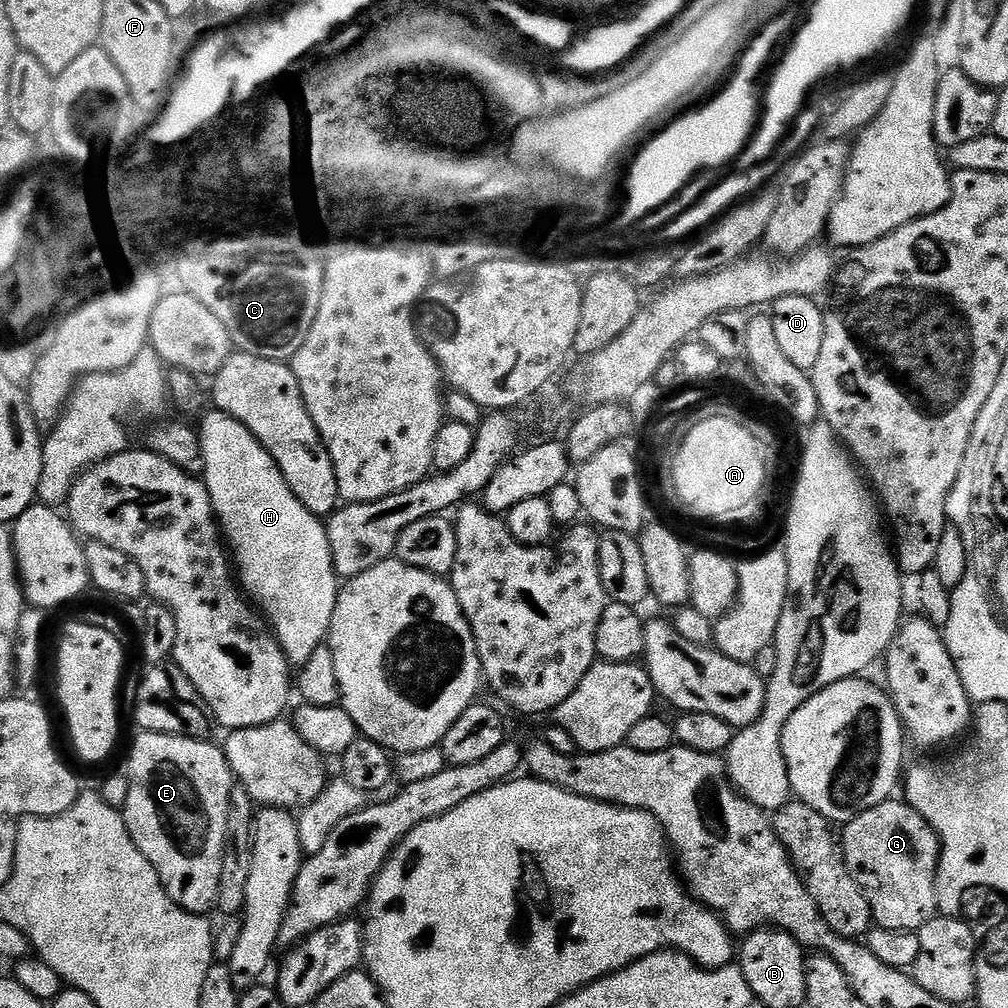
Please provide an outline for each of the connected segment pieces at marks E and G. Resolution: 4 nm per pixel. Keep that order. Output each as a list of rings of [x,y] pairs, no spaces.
[[[140,732],[128,756],[130,798],[122,815],[134,846],[158,870],[158,878],[178,906],[188,912],[213,911],[222,878],[222,854],[234,777],[219,743]]]
[[[889,798],[883,804],[847,821],[843,828],[844,861],[866,902],[870,902],[872,919],[879,927],[919,932],[922,926],[926,926],[926,922],[936,919],[936,867],[940,864],[940,839],[935,830],[924,821],[922,814],[914,811],[903,799]]]

